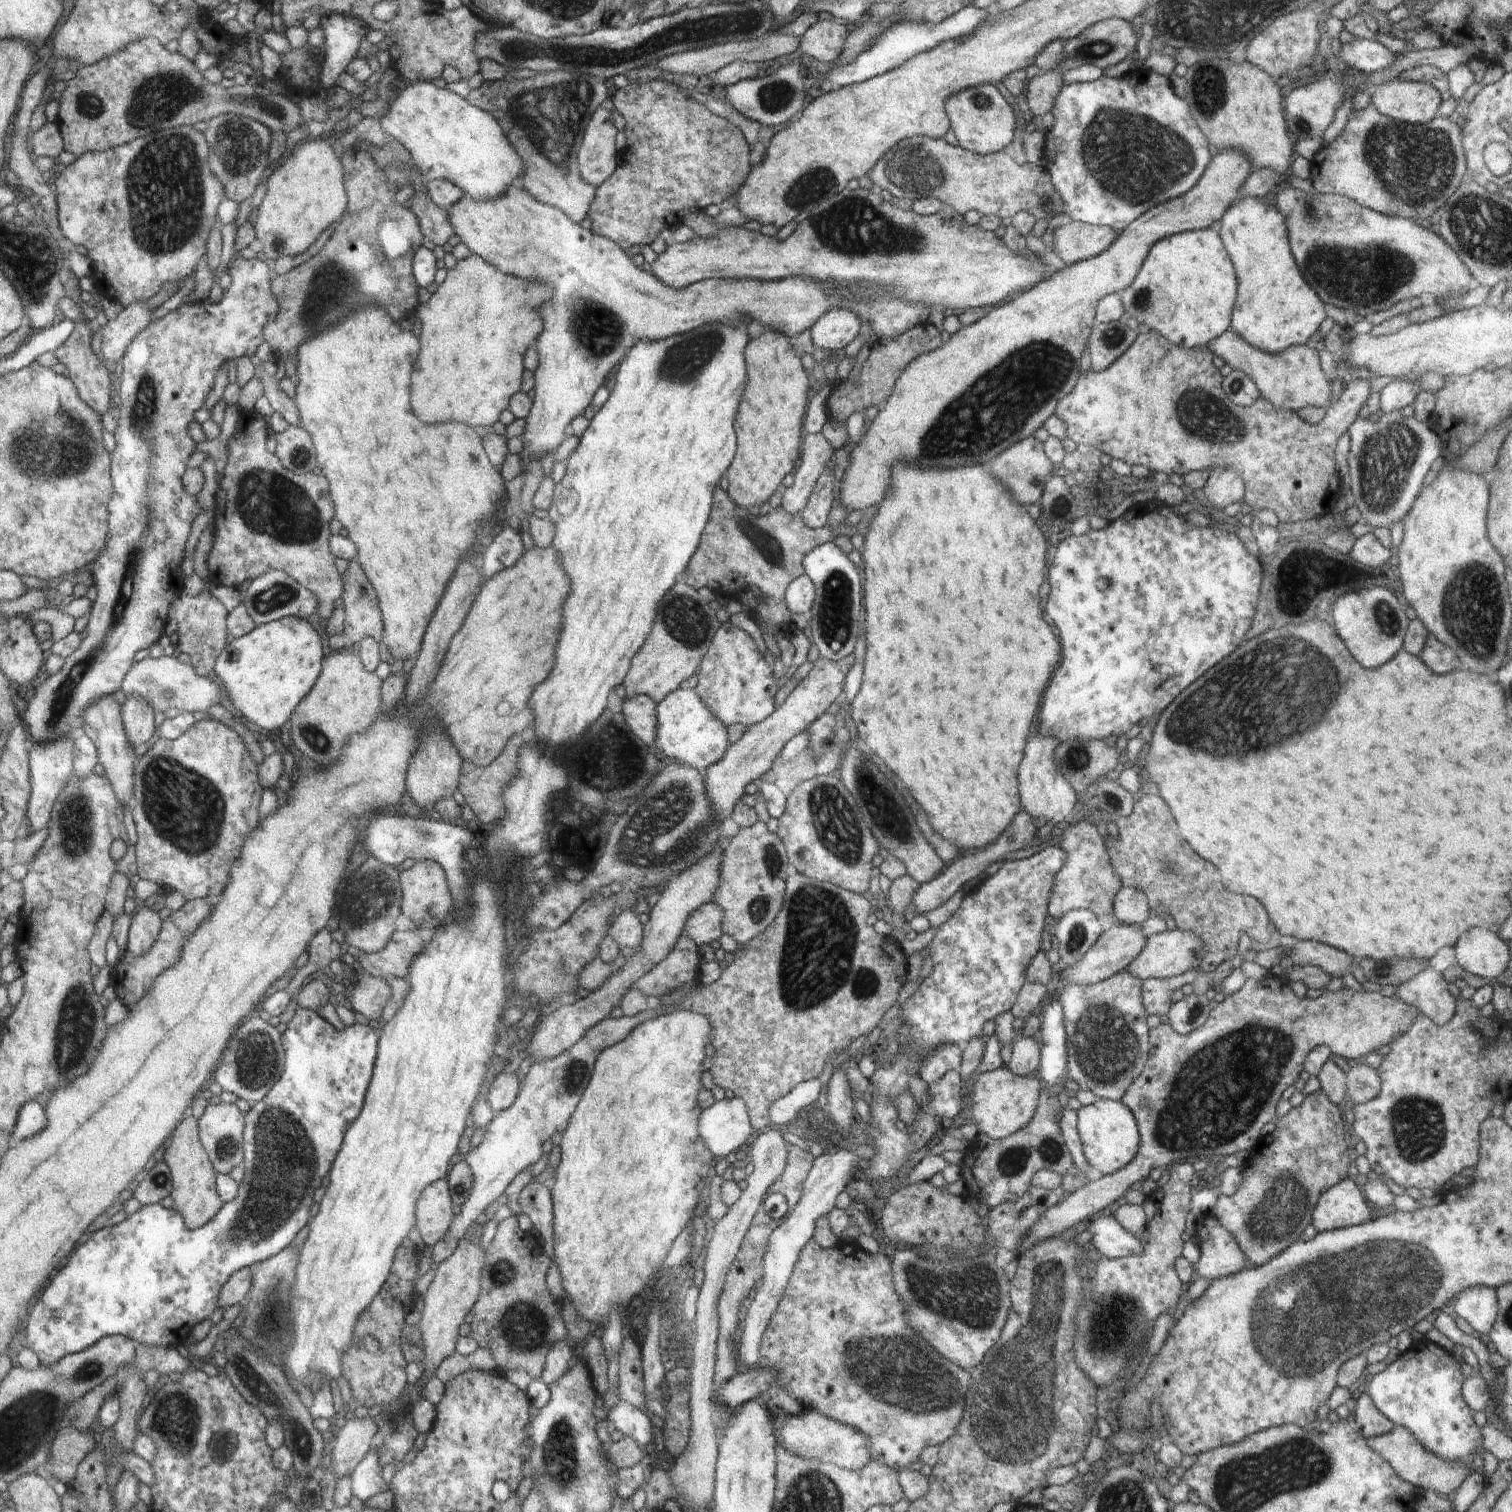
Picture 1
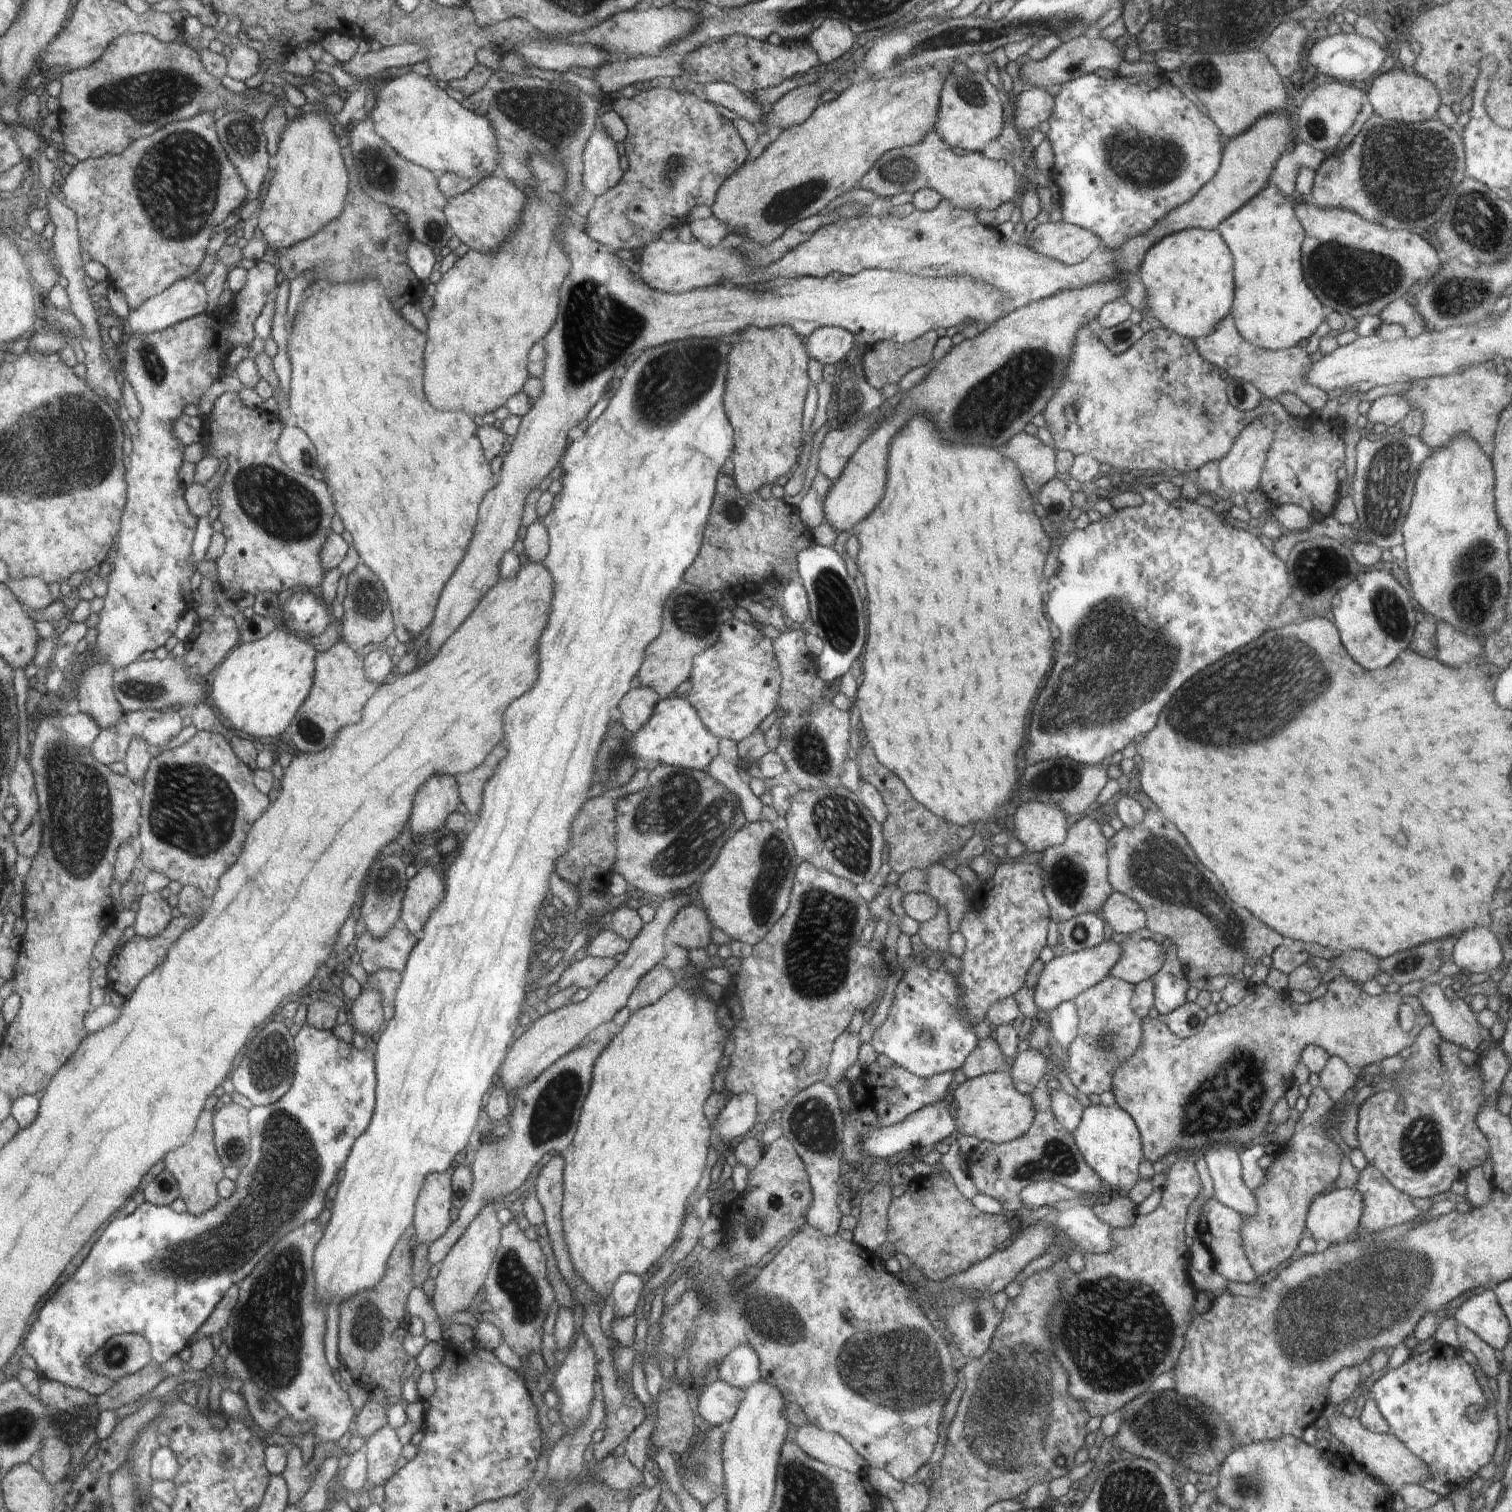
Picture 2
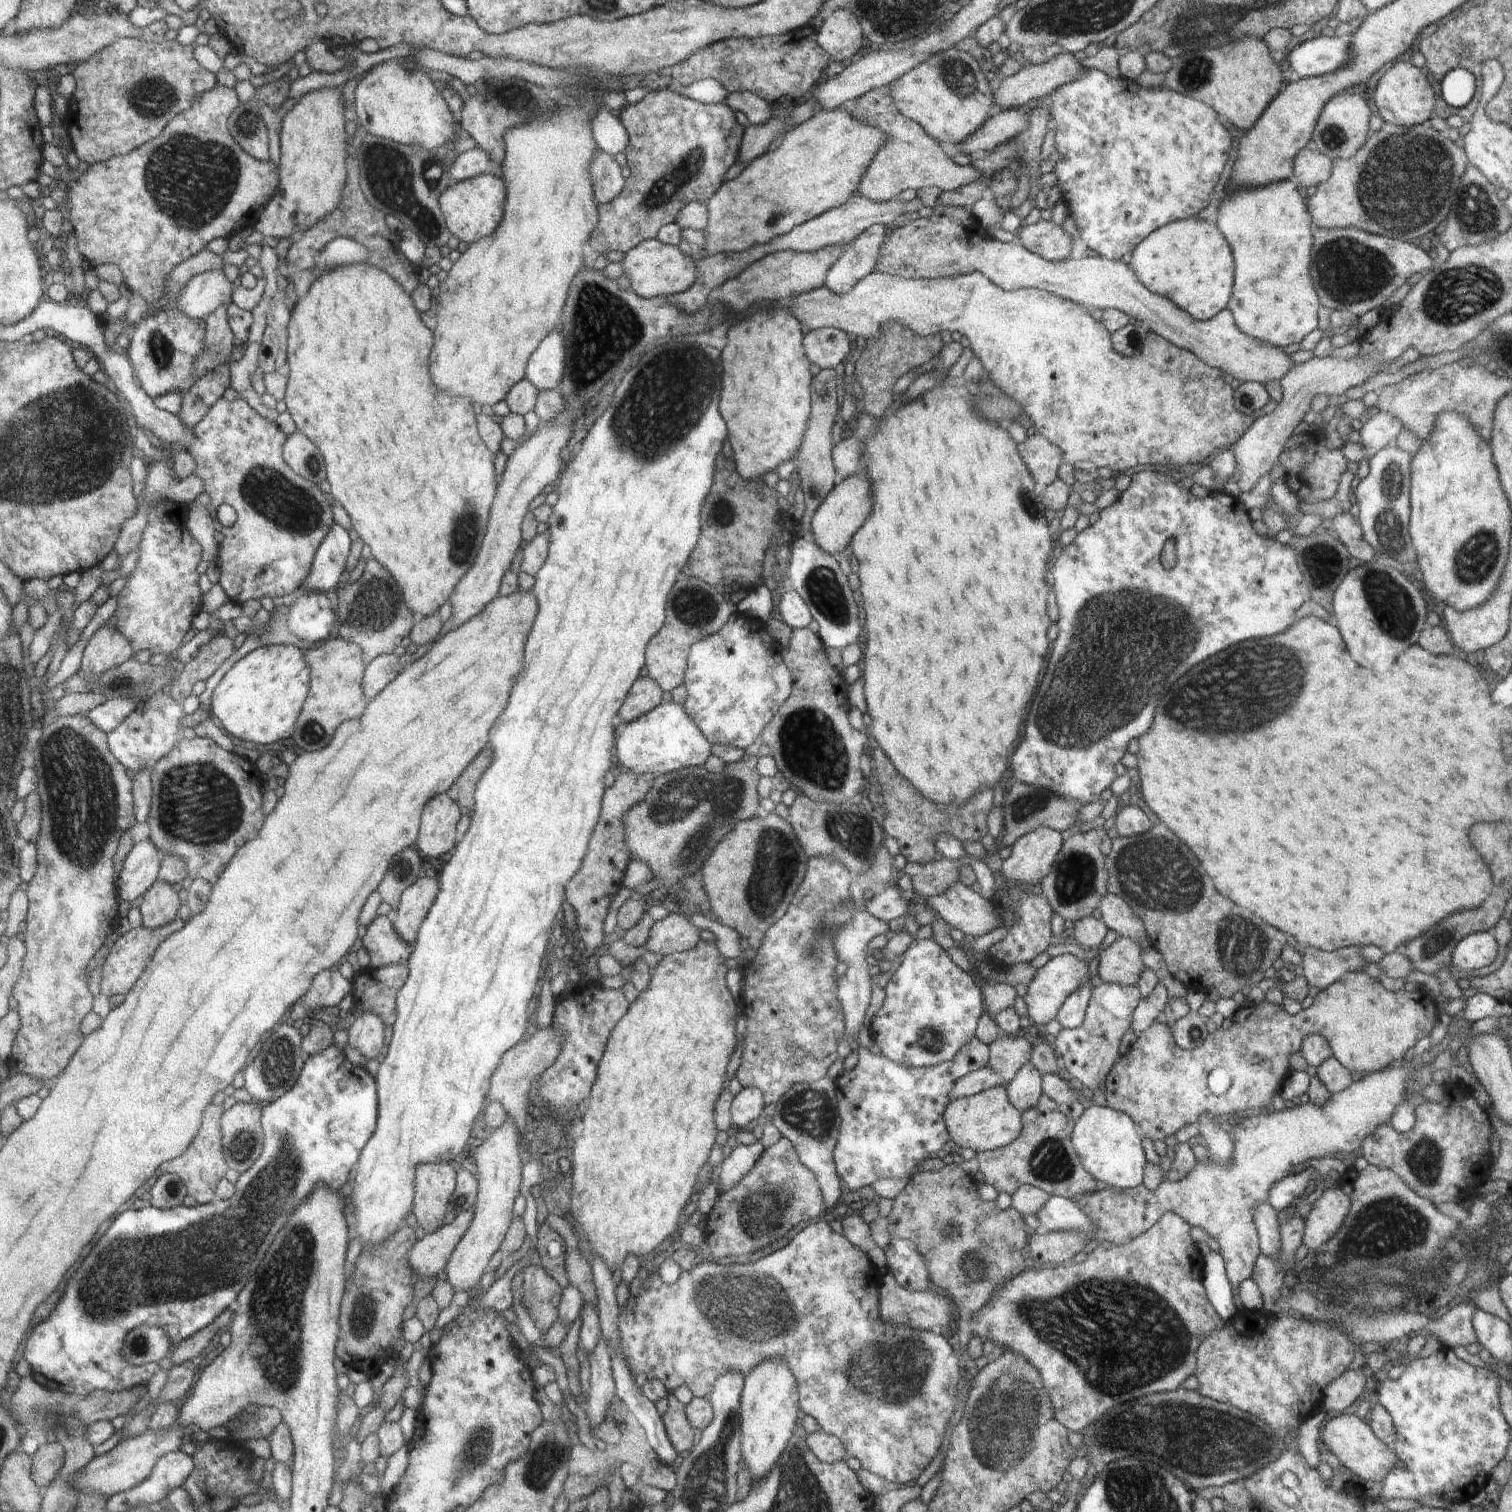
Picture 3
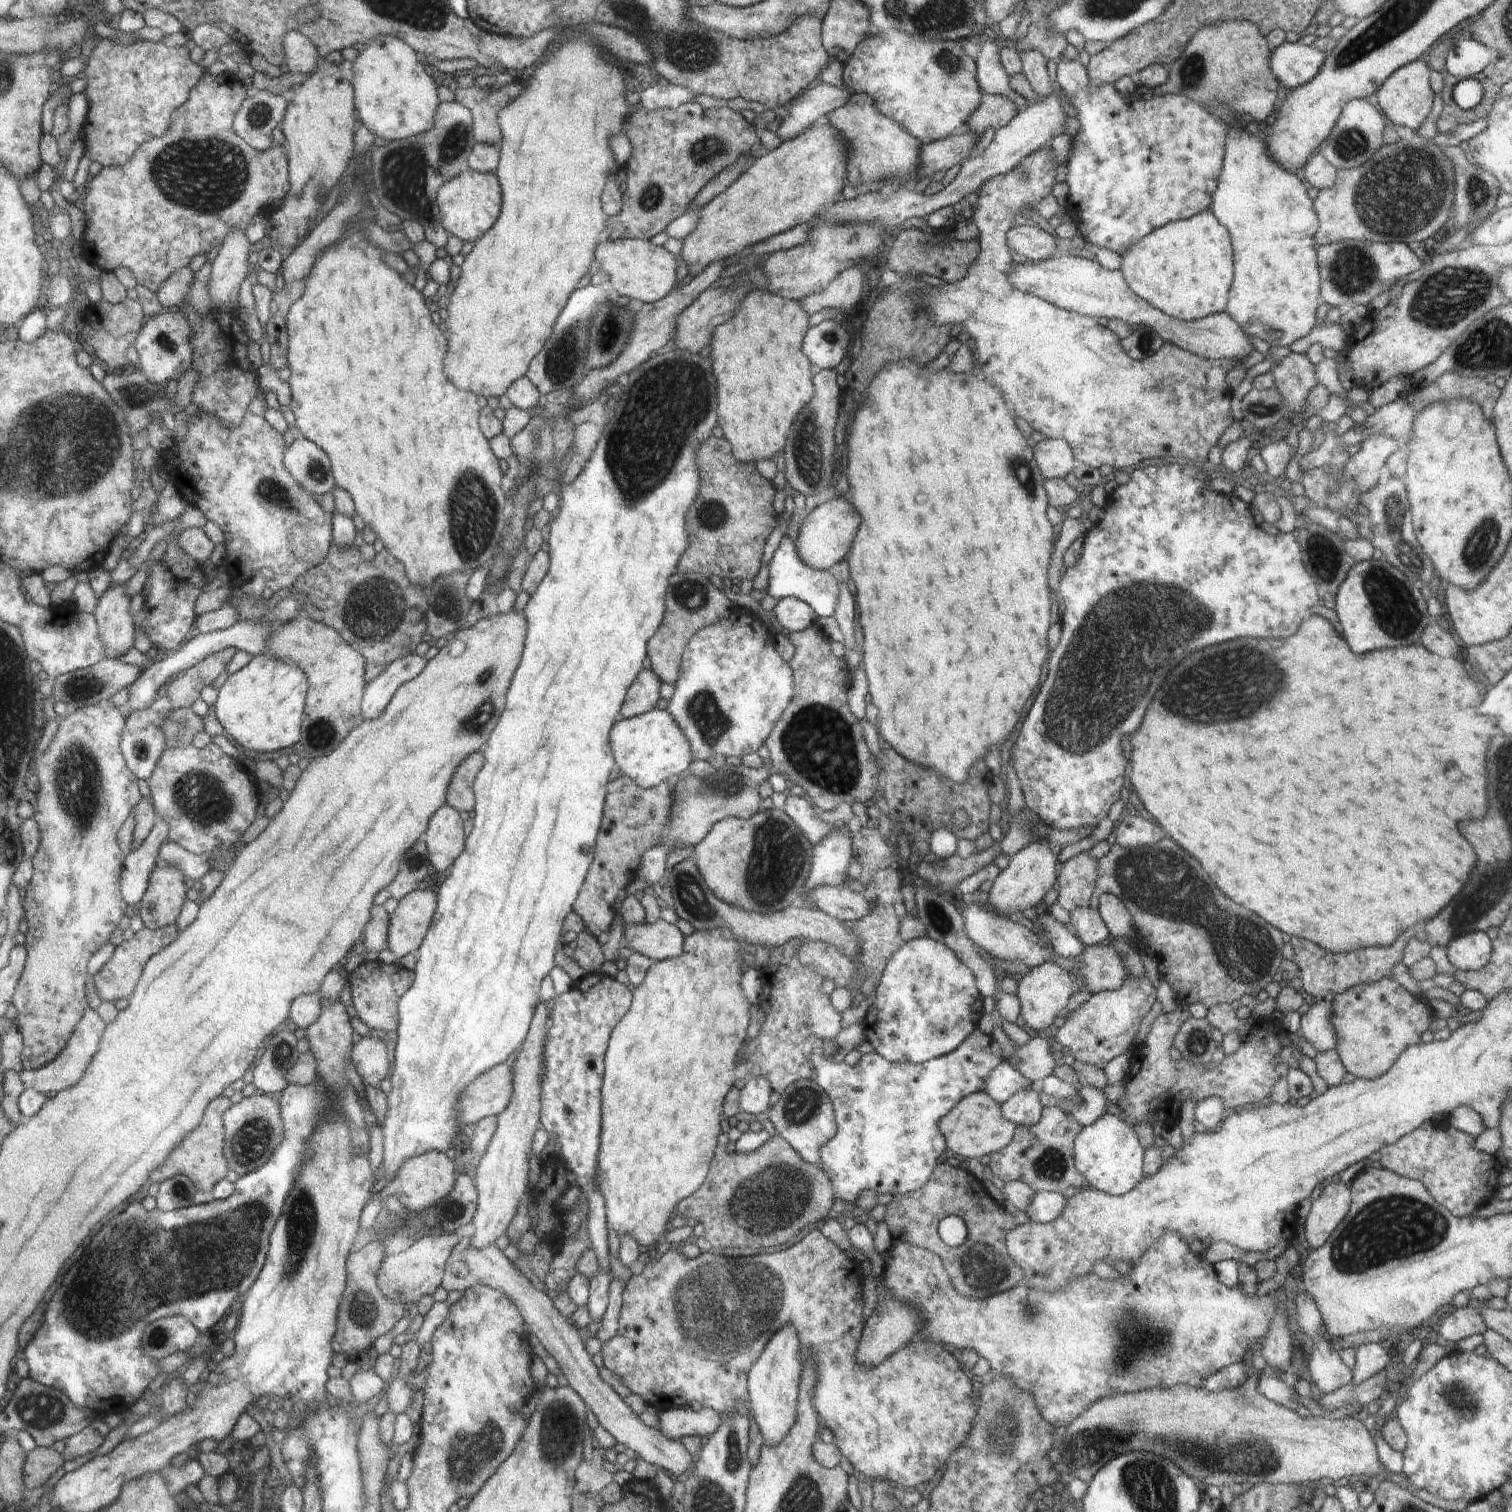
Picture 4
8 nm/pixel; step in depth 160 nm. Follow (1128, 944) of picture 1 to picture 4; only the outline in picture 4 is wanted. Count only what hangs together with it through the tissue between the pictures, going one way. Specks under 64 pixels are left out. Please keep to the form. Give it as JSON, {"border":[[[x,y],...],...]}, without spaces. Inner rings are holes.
{"border":[[[1048,961],[1044,965],[1028,970],[1024,976],[1018,977],[1016,996],[1021,1004],[1021,1015],[1024,1022],[1034,1030],[1044,1030],[1056,1020],[1058,1014],[1066,1008],[1068,998],[1074,992],[1074,982],[1070,971],[1062,964]]]}

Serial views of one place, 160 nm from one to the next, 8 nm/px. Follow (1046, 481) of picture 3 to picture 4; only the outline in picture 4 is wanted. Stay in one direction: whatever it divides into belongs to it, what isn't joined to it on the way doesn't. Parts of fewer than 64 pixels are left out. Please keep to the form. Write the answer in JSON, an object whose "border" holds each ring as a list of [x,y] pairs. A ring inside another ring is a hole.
{"border":[[[1045,439],[1034,445],[1034,454],[1041,473],[1047,479],[1064,479],[1076,466],[1066,439]]]}

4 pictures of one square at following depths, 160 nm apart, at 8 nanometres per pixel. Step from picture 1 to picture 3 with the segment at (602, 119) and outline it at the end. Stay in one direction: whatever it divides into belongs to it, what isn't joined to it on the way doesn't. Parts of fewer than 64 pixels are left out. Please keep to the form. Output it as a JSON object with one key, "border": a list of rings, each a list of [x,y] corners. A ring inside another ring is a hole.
{"border":[[[606,152],[598,154],[598,162],[594,162],[594,192],[598,205],[616,198],[626,184],[620,173],[621,166],[616,159]]]}

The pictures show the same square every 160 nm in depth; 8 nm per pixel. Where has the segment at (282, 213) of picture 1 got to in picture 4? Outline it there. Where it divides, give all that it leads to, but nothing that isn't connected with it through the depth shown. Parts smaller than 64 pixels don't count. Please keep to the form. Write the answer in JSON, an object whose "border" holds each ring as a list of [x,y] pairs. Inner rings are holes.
{"border":[[[326,59],[318,60],[315,71],[292,90],[288,112],[281,126],[288,150],[289,178],[293,182],[293,189],[287,196],[299,195],[308,182],[320,177],[321,193],[326,198],[338,178],[343,176],[348,160],[355,154],[352,142],[356,122],[354,91],[346,80],[342,80],[340,68]]]}

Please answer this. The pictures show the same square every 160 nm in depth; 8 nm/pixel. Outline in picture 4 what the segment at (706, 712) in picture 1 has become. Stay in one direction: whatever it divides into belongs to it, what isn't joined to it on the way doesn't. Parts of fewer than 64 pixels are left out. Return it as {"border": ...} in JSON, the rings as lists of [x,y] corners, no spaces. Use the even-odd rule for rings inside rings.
{"border":[[[652,709],[637,717],[619,719],[610,730],[610,746],[622,774],[629,776],[643,789],[655,788],[661,782],[674,781],[682,777],[694,760],[689,740],[685,737],[681,727],[677,725],[677,722],[674,722],[674,719],[665,710]]]}

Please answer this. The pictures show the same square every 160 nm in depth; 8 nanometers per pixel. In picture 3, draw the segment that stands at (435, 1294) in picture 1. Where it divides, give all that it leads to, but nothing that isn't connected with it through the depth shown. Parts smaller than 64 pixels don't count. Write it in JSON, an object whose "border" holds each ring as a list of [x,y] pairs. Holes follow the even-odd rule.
{"border":[[[507,1115],[505,1124],[500,1129],[496,1129],[483,1143],[477,1143],[474,1153],[475,1171],[479,1174],[478,1200],[472,1212],[472,1224],[468,1232],[461,1238],[461,1242],[454,1247],[453,1254],[445,1266],[447,1281],[459,1290],[474,1291],[474,1284],[484,1275],[484,1268],[487,1268],[488,1260],[492,1254],[501,1248],[504,1234],[509,1230],[512,1222],[512,1204],[516,1196],[520,1194],[520,1184],[522,1184],[522,1162],[518,1154],[518,1134],[516,1126],[510,1115]]]}

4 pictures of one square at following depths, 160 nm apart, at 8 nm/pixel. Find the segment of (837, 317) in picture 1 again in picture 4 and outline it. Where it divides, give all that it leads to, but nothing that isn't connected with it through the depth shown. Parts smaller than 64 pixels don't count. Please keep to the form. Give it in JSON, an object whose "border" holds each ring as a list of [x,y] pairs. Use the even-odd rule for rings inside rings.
{"border":[[[827,319],[810,327],[804,338],[804,354],[817,369],[836,369],[846,356],[850,336],[842,326],[842,320]]]}

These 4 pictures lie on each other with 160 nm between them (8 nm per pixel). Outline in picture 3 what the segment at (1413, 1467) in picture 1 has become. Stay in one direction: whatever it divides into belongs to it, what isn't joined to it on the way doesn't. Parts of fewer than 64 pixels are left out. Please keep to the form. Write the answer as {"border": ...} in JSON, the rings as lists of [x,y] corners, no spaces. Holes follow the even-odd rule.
{"border":[[[1353,1410],[1341,1413],[1340,1416],[1334,1416],[1324,1424],[1319,1448],[1320,1450],[1326,1448],[1332,1452],[1342,1466],[1352,1470],[1355,1476],[1360,1476],[1366,1482],[1368,1480],[1382,1482],[1386,1475],[1399,1467],[1397,1456],[1393,1453],[1392,1448],[1386,1446],[1373,1433],[1370,1425],[1364,1419],[1360,1419]]]}

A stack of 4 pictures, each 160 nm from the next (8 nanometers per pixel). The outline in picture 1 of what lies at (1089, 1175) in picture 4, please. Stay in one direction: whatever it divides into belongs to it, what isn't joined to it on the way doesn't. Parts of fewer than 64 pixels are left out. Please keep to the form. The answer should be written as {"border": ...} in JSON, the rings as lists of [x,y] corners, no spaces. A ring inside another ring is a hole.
{"border":[[[1096,1099],[1093,1104],[1081,1107],[1077,1110],[1077,1129],[1085,1159],[1092,1169],[1097,1168],[1104,1175],[1117,1173],[1136,1156],[1138,1125],[1135,1116],[1122,1101]]]}

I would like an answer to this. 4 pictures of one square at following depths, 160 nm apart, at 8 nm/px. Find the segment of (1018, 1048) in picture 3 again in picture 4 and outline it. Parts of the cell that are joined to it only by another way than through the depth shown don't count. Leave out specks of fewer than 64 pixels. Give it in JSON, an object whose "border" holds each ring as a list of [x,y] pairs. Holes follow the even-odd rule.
{"border":[[[997,1014],[995,1018],[991,1037],[1003,1048],[1004,1062],[1012,1063],[1021,1075],[1037,1083],[1053,1074],[1057,1067],[1054,1061],[1055,1054],[1046,1039],[1031,1038],[1026,1045],[1014,1047],[1002,1029],[1002,1018]],[[1017,1047],[1020,1047],[1019,1052],[1016,1052]]]}

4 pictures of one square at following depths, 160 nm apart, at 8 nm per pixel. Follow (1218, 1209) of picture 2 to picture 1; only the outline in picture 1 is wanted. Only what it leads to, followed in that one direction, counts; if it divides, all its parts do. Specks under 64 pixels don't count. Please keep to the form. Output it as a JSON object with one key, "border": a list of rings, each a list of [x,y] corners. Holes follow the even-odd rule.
{"border":[[[1214,1210],[1202,1213],[1200,1216],[1191,1219],[1192,1232],[1197,1237],[1197,1244],[1201,1252],[1200,1258],[1194,1264],[1195,1276],[1210,1280],[1223,1279],[1225,1276],[1239,1273],[1245,1269],[1247,1259],[1234,1235],[1230,1234],[1230,1231],[1217,1221],[1215,1215],[1212,1214],[1213,1212]]]}

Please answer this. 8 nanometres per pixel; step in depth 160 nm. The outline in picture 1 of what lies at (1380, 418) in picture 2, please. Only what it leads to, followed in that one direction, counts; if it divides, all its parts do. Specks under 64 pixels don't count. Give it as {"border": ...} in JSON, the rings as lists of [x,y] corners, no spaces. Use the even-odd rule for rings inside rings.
{"border":[[[1397,379],[1384,386],[1380,392],[1381,412],[1400,411],[1413,404],[1420,391],[1419,384],[1408,379]]]}

